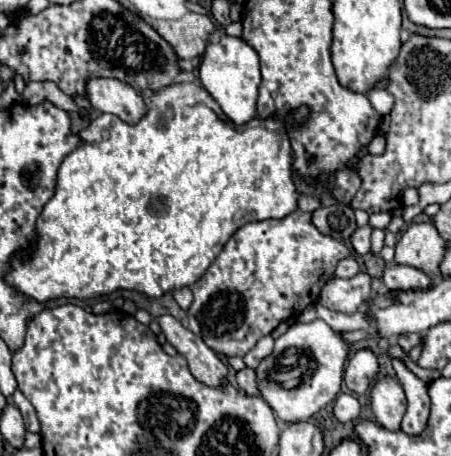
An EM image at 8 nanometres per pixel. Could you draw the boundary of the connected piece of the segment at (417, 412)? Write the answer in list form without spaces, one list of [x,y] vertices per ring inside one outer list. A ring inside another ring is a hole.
[[[393,360],[393,368],[395,368],[397,378],[407,394],[407,414],[403,418],[401,430],[407,434],[421,434],[423,428],[427,426],[427,418],[429,418],[427,384],[421,378],[417,378],[399,360]]]

